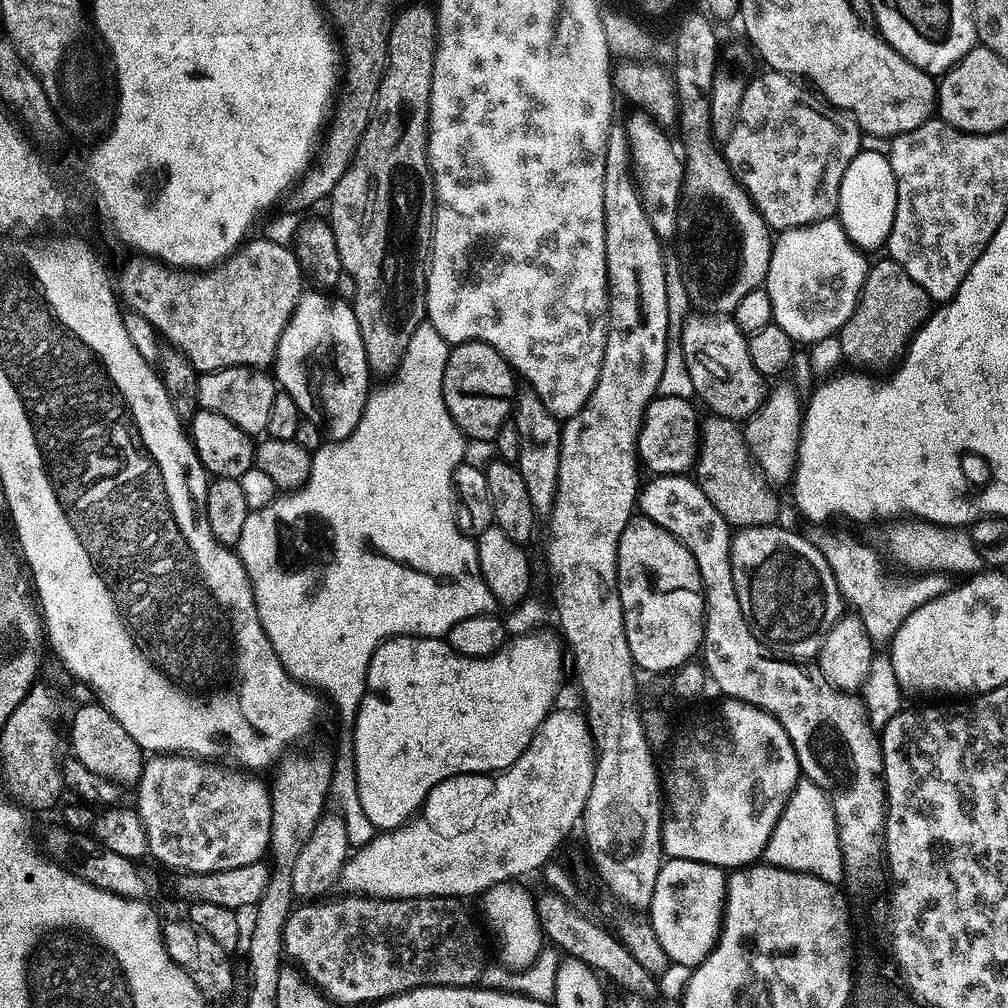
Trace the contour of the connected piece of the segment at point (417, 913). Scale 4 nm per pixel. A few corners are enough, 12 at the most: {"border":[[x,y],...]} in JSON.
{"border":[[449,896],[295,907],[282,934],[333,1005],[473,987]]}

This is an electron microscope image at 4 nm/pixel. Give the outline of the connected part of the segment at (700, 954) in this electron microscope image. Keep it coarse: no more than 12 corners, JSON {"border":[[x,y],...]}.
{"border":[[661,863],[650,926],[671,963],[691,970],[715,950],[725,869]]}

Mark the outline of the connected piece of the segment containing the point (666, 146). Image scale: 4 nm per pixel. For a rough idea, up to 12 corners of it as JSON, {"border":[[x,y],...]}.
{"border":[[628,120],[631,159],[661,241],[675,239],[684,167],[667,134]]}

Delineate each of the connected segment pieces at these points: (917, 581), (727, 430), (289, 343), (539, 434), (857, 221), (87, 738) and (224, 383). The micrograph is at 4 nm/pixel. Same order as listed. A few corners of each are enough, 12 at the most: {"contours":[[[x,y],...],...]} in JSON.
{"contours":[[[846,540],[841,599],[869,640],[889,643],[902,622],[949,592],[951,577],[888,570],[874,549]],[[737,421],[698,428],[696,484],[733,529],[780,504]],[[320,290],[301,295],[276,347],[277,377],[316,346],[354,348],[328,388],[333,441],[356,429],[370,395],[355,307]],[[516,397],[518,467],[537,514],[556,505],[561,421]],[[862,150],[842,174],[840,225],[883,249],[894,226],[891,159]],[[99,702],[73,714],[72,752],[86,770],[139,784],[144,749]],[[259,368],[201,372],[194,400],[248,436],[268,431],[277,381]]]}

